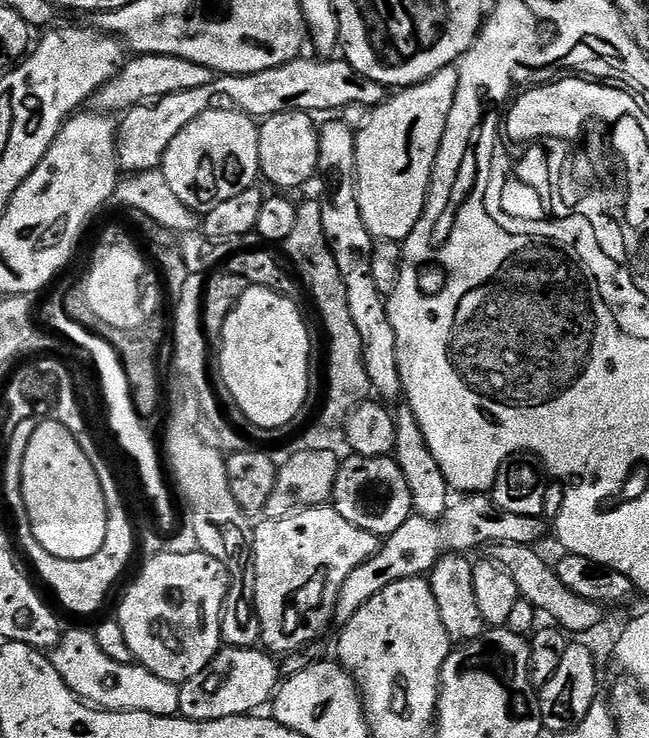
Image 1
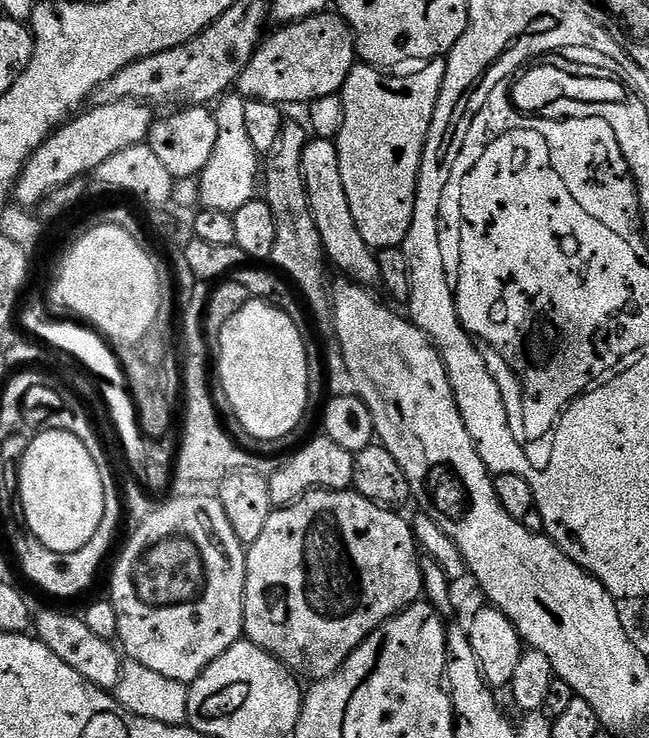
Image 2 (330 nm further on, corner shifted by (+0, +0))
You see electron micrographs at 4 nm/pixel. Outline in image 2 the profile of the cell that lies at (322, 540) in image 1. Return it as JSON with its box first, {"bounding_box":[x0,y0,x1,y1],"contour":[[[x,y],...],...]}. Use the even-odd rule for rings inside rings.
{"bounding_box":[244,490,424,682],"contour":[[[317,490],[308,492],[287,508],[277,508],[270,514],[266,526],[262,529],[258,542],[247,549],[246,586],[244,587],[244,636],[269,654],[276,657],[281,664],[292,669],[297,677],[308,682],[324,680],[333,676],[346,662],[346,658],[364,639],[378,626],[385,624],[392,616],[417,603],[424,596],[424,575],[420,569],[422,559],[416,543],[416,535],[412,533],[412,525],[407,519],[400,517],[399,511],[383,508],[380,504],[362,498],[354,490],[329,492]]]}

